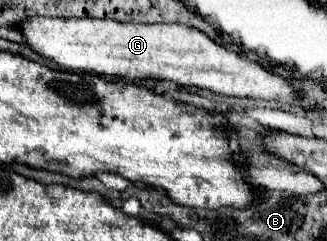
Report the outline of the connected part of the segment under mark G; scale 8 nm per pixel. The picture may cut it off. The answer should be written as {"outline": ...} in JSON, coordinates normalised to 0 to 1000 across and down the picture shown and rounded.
{"outline":[[[95,75],[64,100],[83,183],[125,232],[217,299],[291,299],[388,332],[523,332],[547,357],[602,357],[700,398],[902,423],[902,373],[859,315],[817,299],[786,257],[657,183],[615,124],[566,100],[407,100],[291,75]]]}

